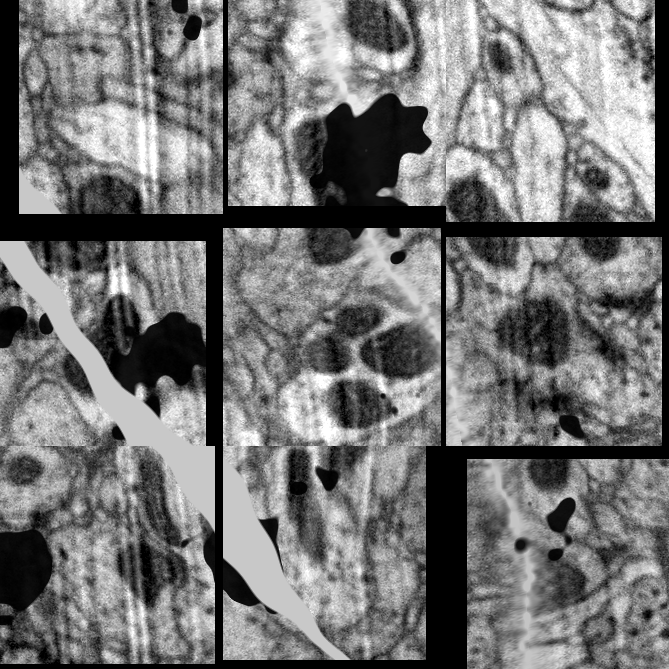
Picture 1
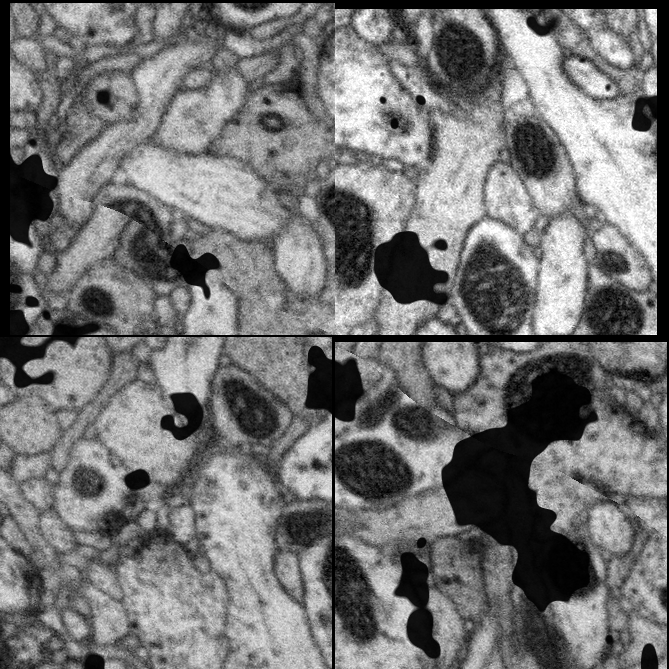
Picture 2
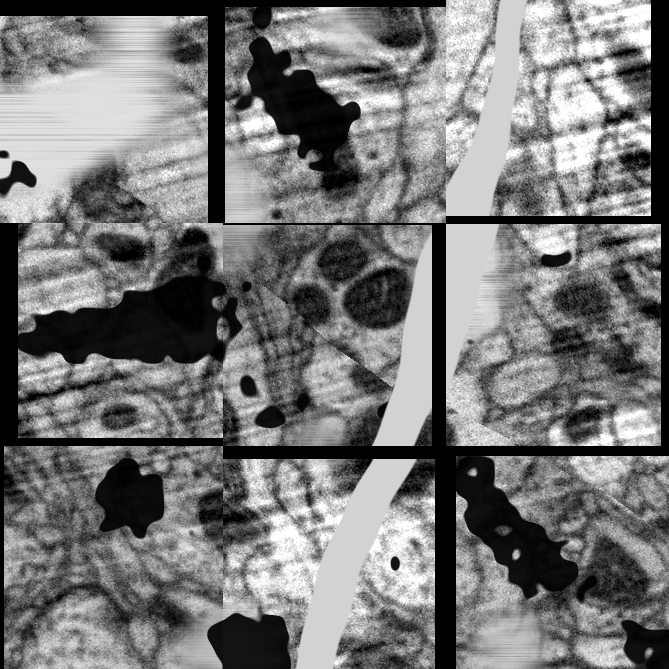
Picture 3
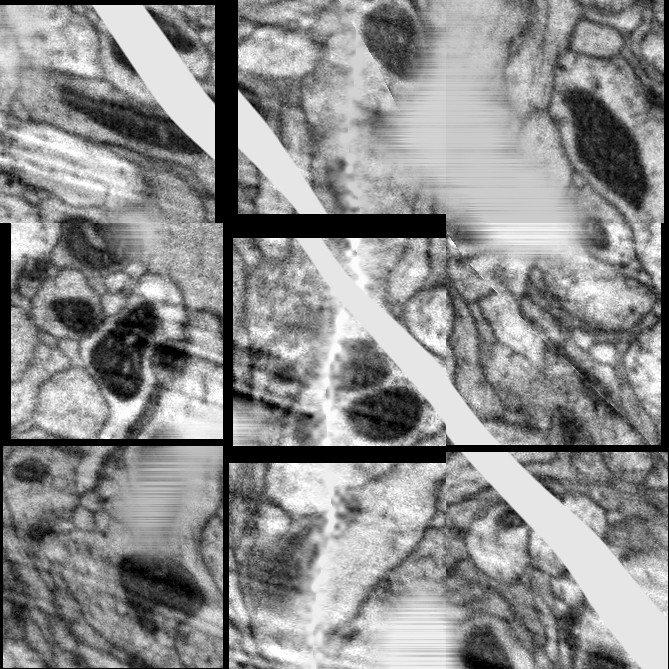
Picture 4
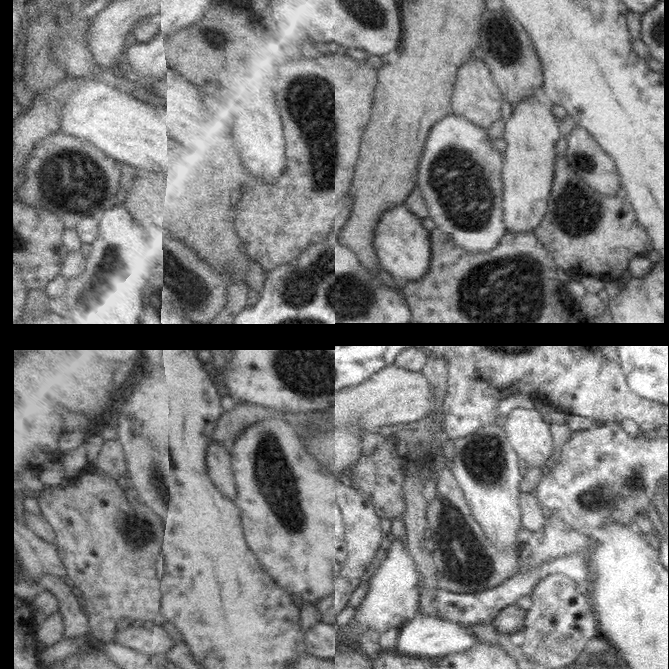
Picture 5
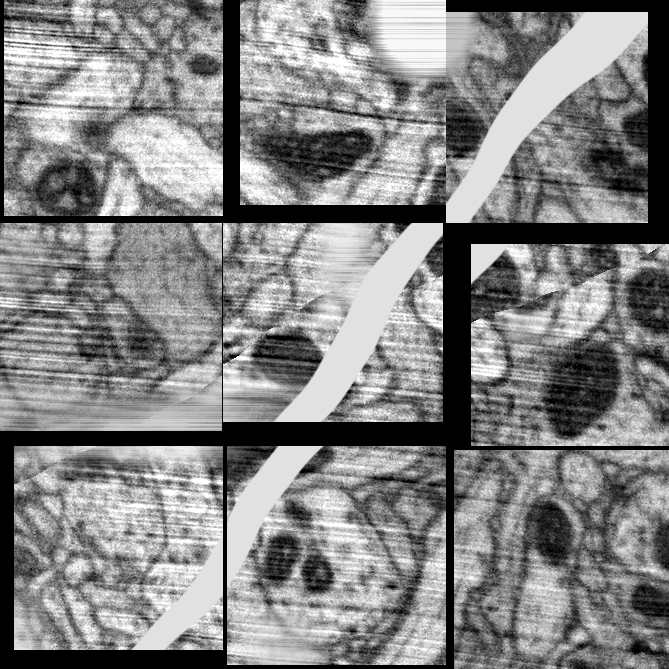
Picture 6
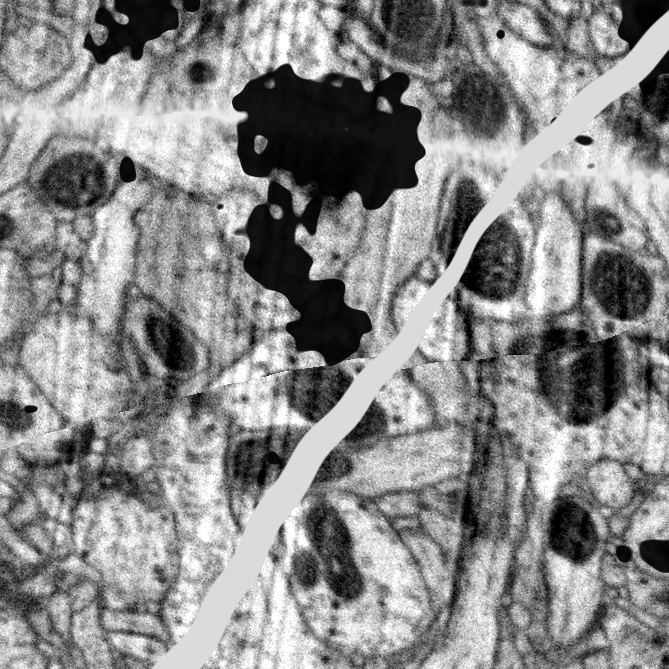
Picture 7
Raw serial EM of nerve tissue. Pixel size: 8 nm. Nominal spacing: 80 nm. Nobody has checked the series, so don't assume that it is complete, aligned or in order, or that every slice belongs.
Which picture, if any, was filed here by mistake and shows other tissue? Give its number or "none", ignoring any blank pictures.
none

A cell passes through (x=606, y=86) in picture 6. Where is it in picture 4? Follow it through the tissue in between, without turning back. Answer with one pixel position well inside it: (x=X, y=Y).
(x=658, y=51)

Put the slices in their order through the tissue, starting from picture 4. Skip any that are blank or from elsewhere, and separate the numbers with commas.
4, 3, 1, 5, 2, 7, 6

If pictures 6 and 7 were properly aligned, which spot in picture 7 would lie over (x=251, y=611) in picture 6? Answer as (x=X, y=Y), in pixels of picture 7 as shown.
(x=276, y=623)

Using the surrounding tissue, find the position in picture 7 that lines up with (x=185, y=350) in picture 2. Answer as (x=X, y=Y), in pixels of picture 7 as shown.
(x=99, y=278)

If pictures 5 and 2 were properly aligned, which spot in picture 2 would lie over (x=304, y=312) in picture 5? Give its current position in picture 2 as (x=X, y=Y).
(x=371, y=438)

